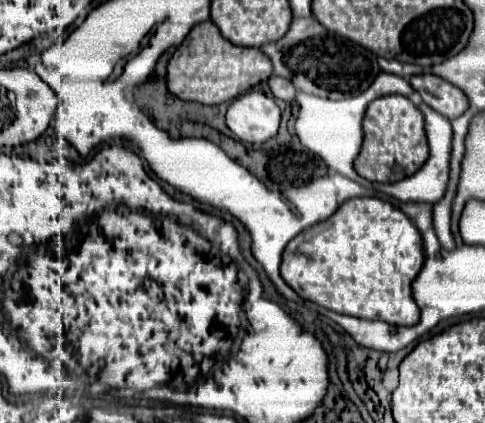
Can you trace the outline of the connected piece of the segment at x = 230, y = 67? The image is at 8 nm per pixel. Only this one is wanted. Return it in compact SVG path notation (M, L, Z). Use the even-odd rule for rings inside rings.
M212 20L196 24L168 62L168 90L180 100L222 104L238 98L272 76L272 62L260 48L244 48L228 42Z

